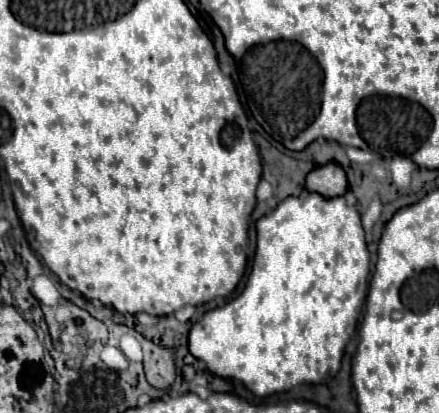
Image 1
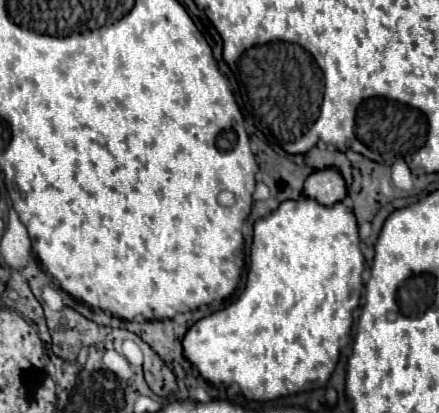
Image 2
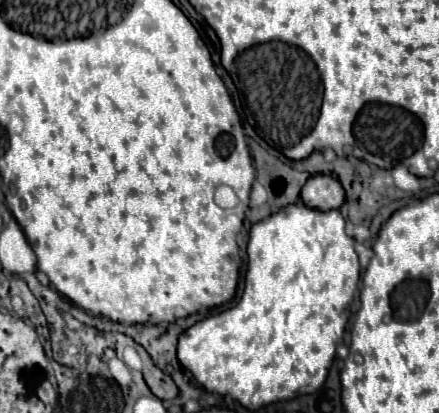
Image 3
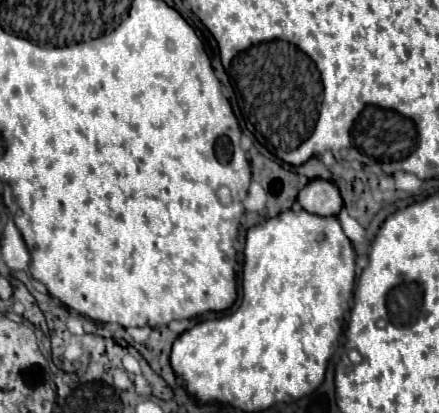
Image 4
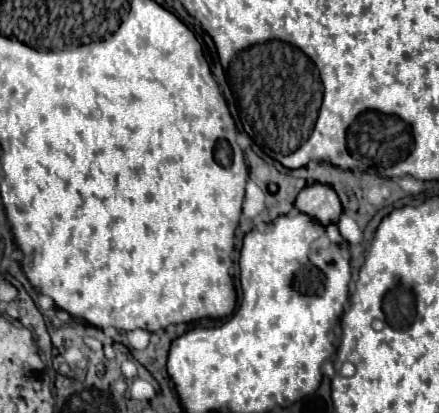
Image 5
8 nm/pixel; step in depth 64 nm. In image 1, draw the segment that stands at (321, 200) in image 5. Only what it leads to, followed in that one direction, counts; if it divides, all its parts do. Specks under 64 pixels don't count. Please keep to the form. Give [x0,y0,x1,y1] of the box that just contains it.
[306,162,348,198]

